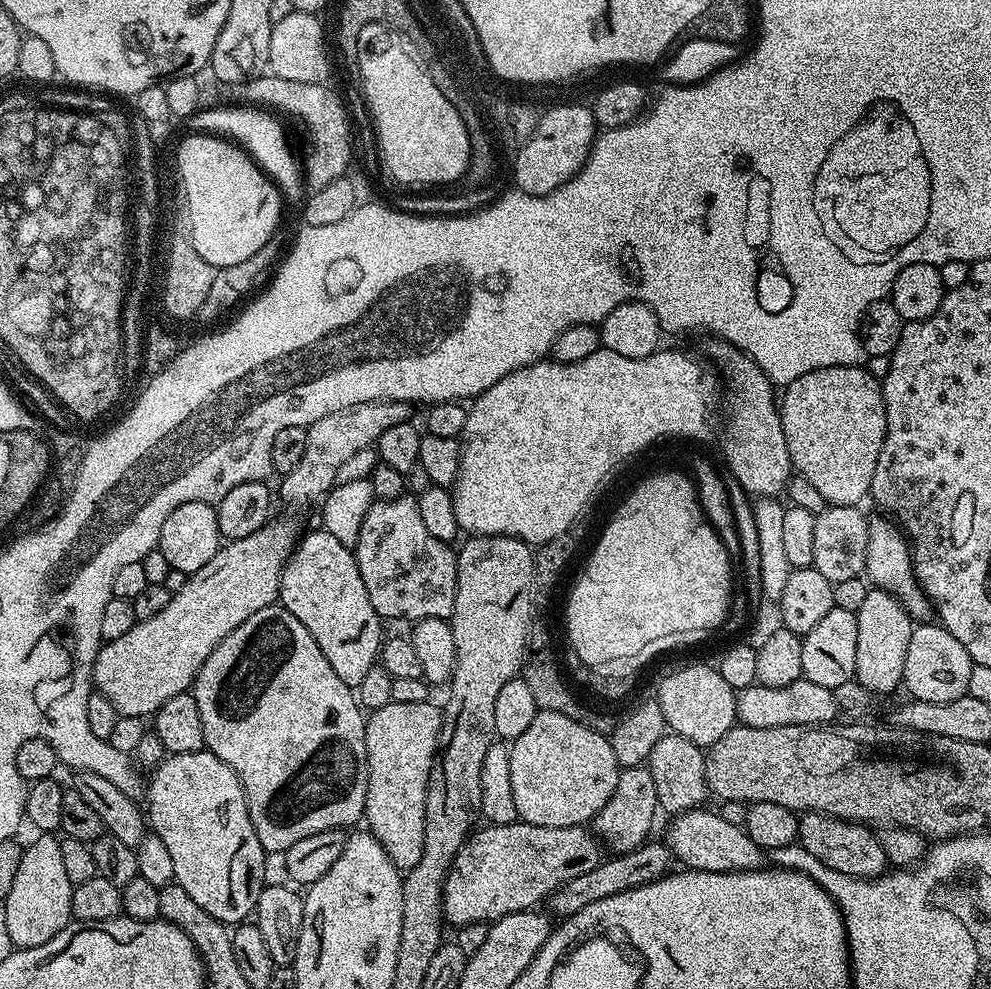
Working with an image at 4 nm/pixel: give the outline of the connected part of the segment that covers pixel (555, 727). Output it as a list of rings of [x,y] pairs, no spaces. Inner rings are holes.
[[[537,711],[529,728],[511,741],[508,753],[516,815],[526,824],[559,828],[587,825],[610,802],[620,781],[622,769],[611,739],[566,714]]]

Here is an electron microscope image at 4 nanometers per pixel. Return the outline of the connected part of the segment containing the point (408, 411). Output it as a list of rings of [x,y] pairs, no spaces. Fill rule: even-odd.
[[[383,400],[377,404],[359,404],[353,408],[344,408],[340,412],[326,414],[318,422],[309,424],[306,429],[306,450],[302,450],[302,462],[294,470],[283,473],[278,488],[278,500],[288,508],[304,508],[311,500],[319,501],[328,495],[337,483],[336,471],[347,460],[352,460],[363,448],[371,449],[379,436],[392,426],[406,423],[413,419],[413,405]]]

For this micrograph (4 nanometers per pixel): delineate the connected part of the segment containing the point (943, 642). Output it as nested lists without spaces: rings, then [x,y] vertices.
[[[920,622],[915,625],[910,634],[910,646],[906,646],[906,662],[904,663],[904,679],[903,687],[908,687],[908,696],[913,700],[921,700],[922,702],[954,702],[958,698],[969,695],[968,687],[970,686],[973,662],[970,654],[966,650],[966,646],[962,646],[962,642],[958,642],[958,638],[954,638],[954,634],[950,634],[945,628],[941,628],[939,623],[931,622],[932,624],[924,624],[928,622]]]

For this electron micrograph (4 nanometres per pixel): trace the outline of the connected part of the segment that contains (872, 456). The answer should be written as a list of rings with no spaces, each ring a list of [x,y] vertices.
[[[826,366],[810,370],[810,374],[802,374],[802,378],[794,378],[783,392],[778,407],[793,469],[822,494],[825,505],[859,505],[859,500],[872,491],[874,466],[878,466],[878,454],[882,454],[882,442],[886,438],[886,406],[881,381],[877,377],[875,380],[864,366]]]

